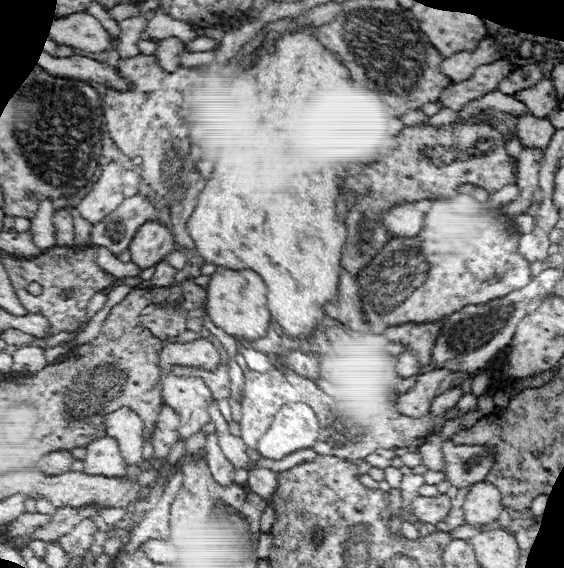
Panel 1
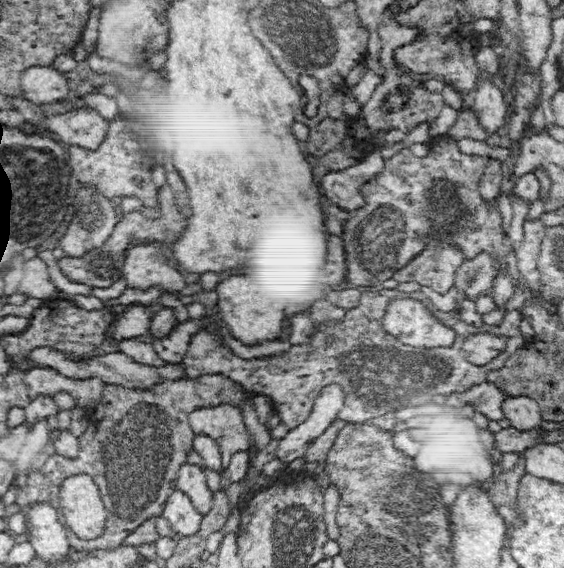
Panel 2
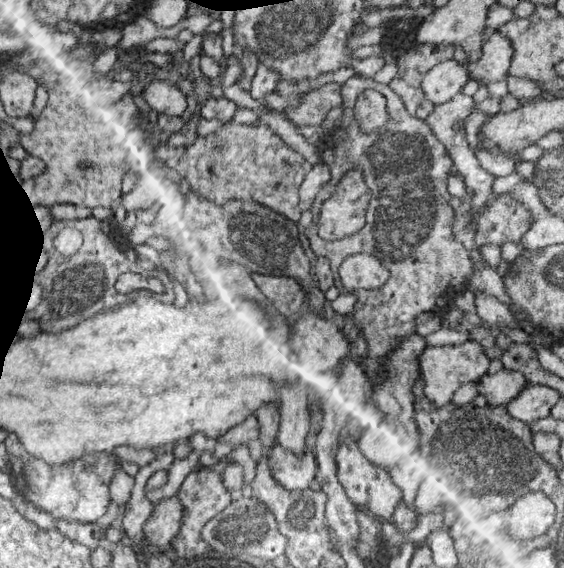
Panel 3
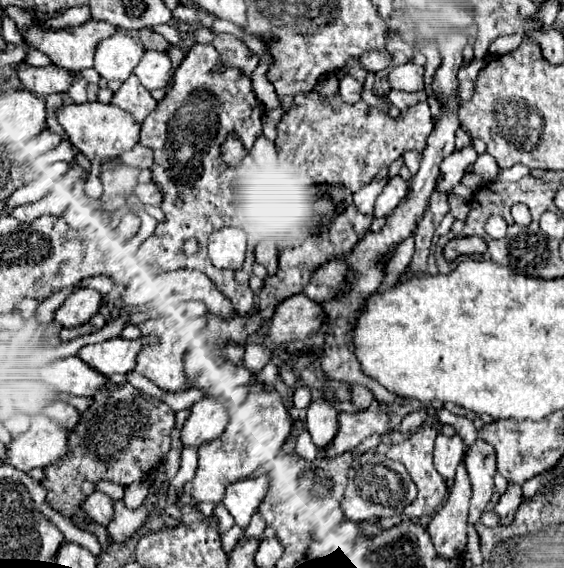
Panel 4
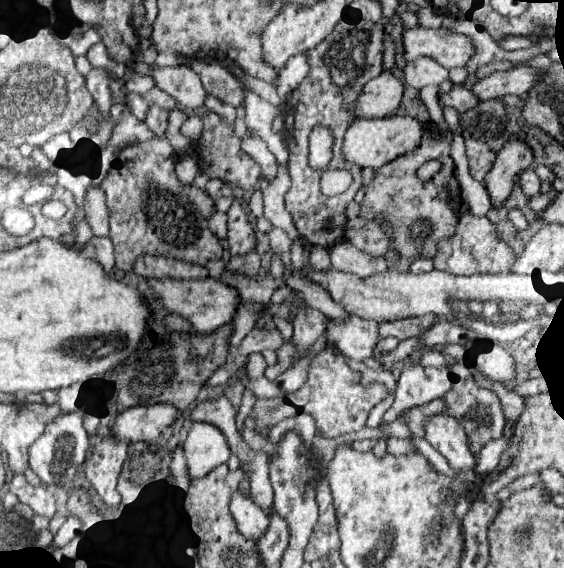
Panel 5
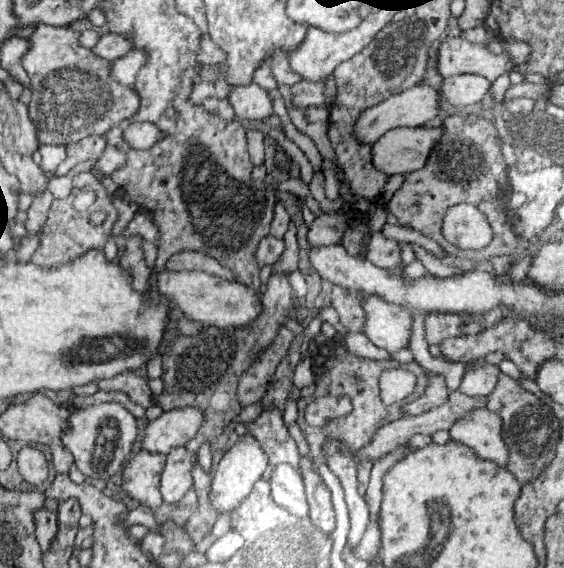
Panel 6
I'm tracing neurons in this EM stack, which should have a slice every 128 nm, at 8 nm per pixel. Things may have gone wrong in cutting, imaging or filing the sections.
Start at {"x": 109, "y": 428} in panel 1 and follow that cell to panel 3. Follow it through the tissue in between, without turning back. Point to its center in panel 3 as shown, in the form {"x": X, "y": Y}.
{"x": 502, "y": 388}

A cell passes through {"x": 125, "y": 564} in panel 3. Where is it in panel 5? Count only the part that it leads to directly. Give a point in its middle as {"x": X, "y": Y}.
{"x": 55, "y": 458}

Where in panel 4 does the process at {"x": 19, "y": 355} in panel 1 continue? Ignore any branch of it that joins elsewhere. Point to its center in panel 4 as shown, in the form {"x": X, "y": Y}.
{"x": 99, "y": 507}

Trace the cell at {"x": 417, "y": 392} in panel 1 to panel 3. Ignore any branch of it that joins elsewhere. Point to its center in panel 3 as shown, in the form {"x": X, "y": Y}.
{"x": 342, "y": 214}

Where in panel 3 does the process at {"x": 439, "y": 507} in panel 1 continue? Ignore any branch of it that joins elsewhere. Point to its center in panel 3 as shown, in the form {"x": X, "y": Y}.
{"x": 461, "y": 22}

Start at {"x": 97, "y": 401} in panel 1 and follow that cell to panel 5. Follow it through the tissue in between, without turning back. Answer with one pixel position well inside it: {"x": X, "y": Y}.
{"x": 399, "y": 448}

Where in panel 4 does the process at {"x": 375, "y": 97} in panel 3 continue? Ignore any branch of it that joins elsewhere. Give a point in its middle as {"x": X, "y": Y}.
{"x": 233, "y": 53}

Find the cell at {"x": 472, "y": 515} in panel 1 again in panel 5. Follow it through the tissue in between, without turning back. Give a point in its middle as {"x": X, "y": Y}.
{"x": 382, "y": 97}

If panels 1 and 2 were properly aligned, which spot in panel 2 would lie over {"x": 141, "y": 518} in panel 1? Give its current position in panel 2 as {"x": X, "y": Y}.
{"x": 219, "y": 560}

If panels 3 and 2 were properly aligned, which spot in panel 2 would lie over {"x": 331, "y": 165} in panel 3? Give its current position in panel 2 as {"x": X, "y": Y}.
{"x": 442, "y": 308}

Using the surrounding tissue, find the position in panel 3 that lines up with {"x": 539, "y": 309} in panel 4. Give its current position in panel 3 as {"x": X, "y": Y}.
{"x": 59, "y": 350}

